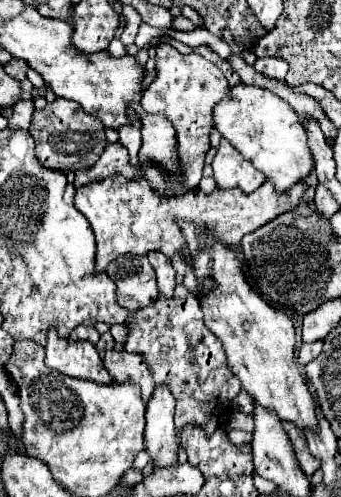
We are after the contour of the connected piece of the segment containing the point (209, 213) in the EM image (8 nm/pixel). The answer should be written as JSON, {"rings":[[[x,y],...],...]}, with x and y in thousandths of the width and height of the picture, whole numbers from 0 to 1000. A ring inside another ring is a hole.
{"rings":[[[317,356],[311,364],[287,364],[287,372],[246,372],[223,380],[217,416],[264,445],[282,473],[282,541],[305,545],[328,521],[364,509],[428,513],[434,505],[475,505],[493,521],[516,513],[534,517],[540,501],[551,501],[534,461],[522,461],[522,445],[551,445],[569,453],[598,453],[598,473],[581,477],[587,493],[616,501],[633,485],[698,501],[698,489],[733,465],[780,453],[804,437],[833,425],[862,421],[891,388],[891,372],[862,372],[839,388],[804,388],[792,364],[780,364],[757,384],[721,392],[680,384],[622,384],[598,392],[592,384],[557,384],[534,396],[469,396],[452,388],[428,364],[393,360],[364,364],[364,356]]]}

